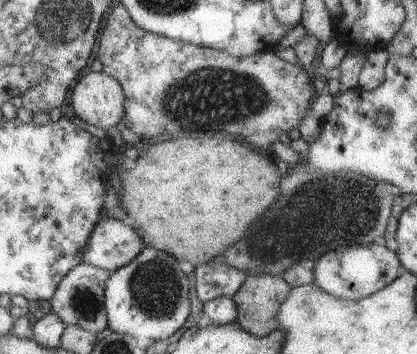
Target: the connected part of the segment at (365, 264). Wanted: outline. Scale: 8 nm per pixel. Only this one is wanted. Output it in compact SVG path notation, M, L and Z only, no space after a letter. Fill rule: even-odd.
M383 241L358 244L322 254L314 261L313 284L331 296L358 301L391 284L399 276L400 260Z

